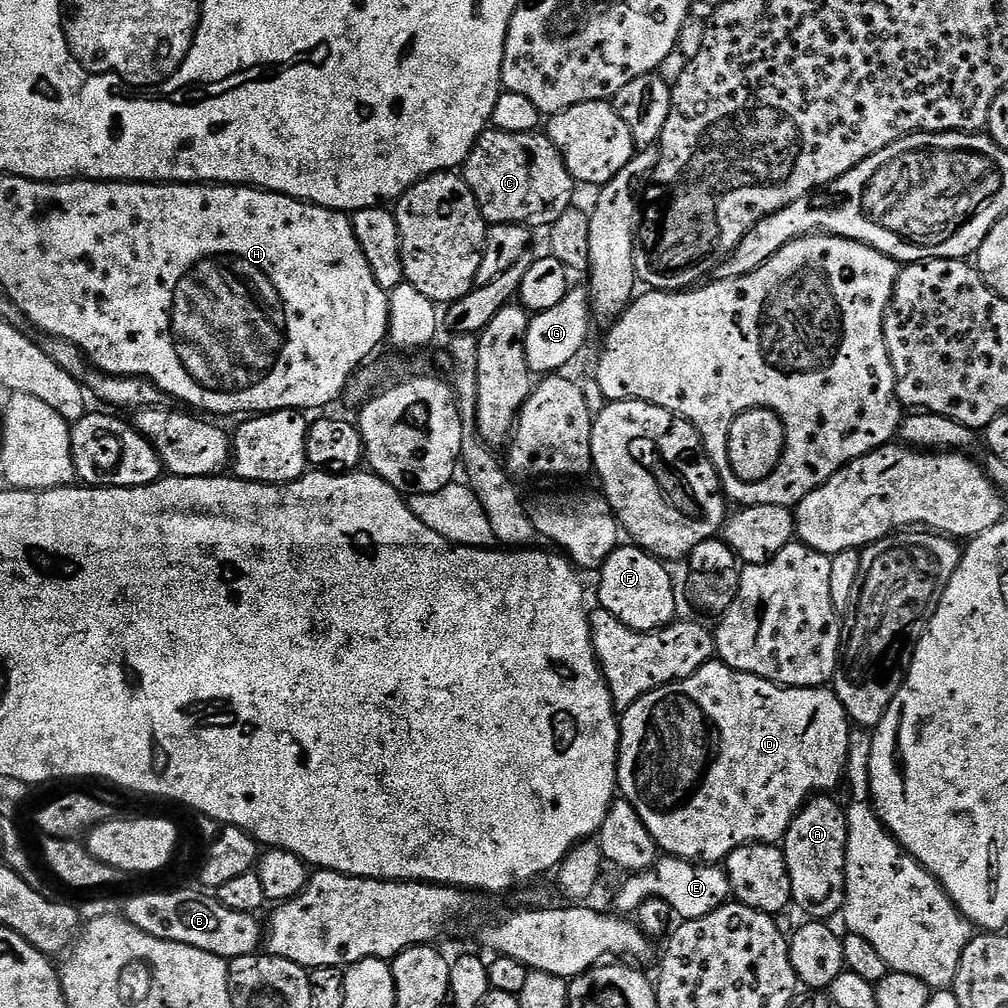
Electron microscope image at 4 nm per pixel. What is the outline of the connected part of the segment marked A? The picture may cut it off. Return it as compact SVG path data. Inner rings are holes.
M826 794L811 797L792 819L782 841L783 856L791 878L793 903L814 920L830 920L843 909L845 902L848 817L845 807L832 798Z

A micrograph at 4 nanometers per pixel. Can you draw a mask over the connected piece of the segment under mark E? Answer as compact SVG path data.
M667 854L661 855L647 872L629 875L627 879L616 892L615 911L620 914L635 914L642 901L657 896L662 898L662 902L670 902L673 913L681 921L706 918L706 914L729 903L732 896L730 878L723 867L715 864L691 864L689 860Z

